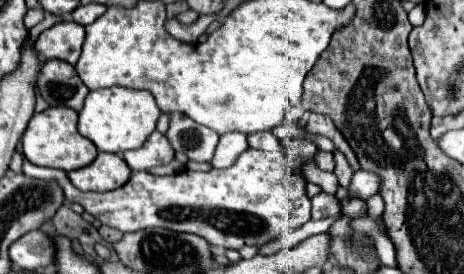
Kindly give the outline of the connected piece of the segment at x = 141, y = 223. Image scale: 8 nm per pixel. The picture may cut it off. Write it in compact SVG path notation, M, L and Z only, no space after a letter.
M246 149L232 167L228 169L210 169L210 171L180 171L174 175L152 175L146 171L132 173L130 181L122 185L120 189L108 191L108 193L82 193L78 191L66 173L58 169L38 167L24 159L22 173L28 177L40 177L40 179L56 179L60 187L64 187L64 195L70 203L80 203L84 211L88 211L94 219L98 219L102 225L120 229L120 231L140 231L148 227L164 227L170 231L180 233L194 233L202 239L206 239L214 247L224 249L240 249L246 245L264 245L268 241L274 241L282 233L290 233L304 225L310 219L310 199L306 195L306 181L298 175L292 177L290 183L284 181L284 175L288 171L288 163L284 163L284 155L280 151L258 151L258 149Z

